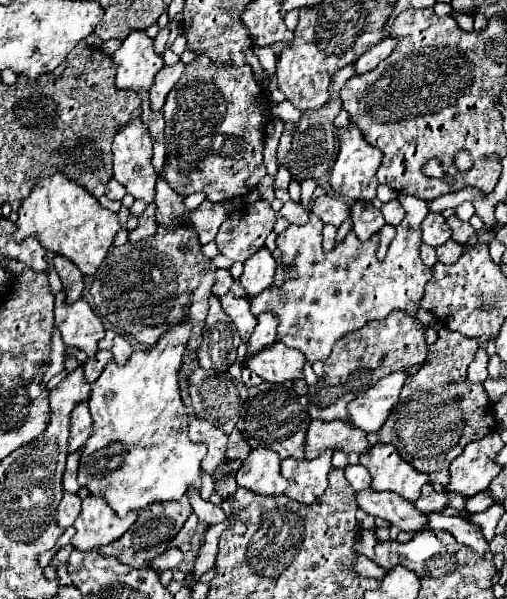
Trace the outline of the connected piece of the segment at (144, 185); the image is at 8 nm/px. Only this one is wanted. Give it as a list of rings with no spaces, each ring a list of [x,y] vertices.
[[[135,118],[125,126],[121,126],[113,136],[111,152],[113,152],[113,178],[127,188],[127,194],[151,204],[155,198],[155,174],[151,166],[153,136],[149,134],[147,124],[141,118]]]

